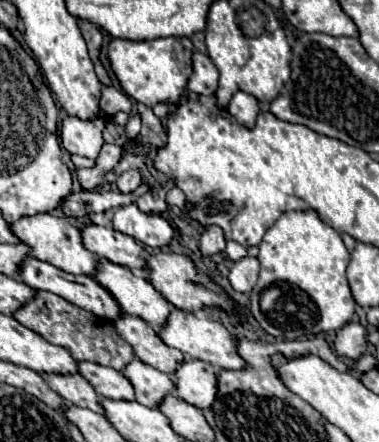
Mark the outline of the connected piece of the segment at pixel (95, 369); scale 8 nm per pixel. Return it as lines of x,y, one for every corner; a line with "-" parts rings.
79,362
79,372
93,384
93,388
101,396
111,400
135,400
133,384
119,370
93,362

